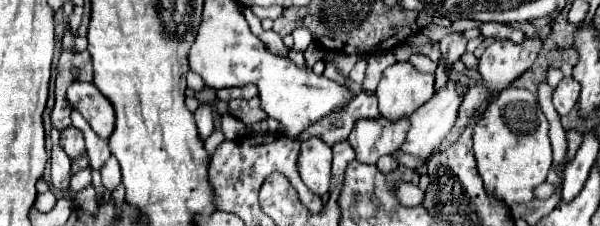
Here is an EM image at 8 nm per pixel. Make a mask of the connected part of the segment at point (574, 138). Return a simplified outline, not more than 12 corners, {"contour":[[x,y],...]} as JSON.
{"contour":[[568,131],[567,161],[574,158],[582,135],[578,131]]}

